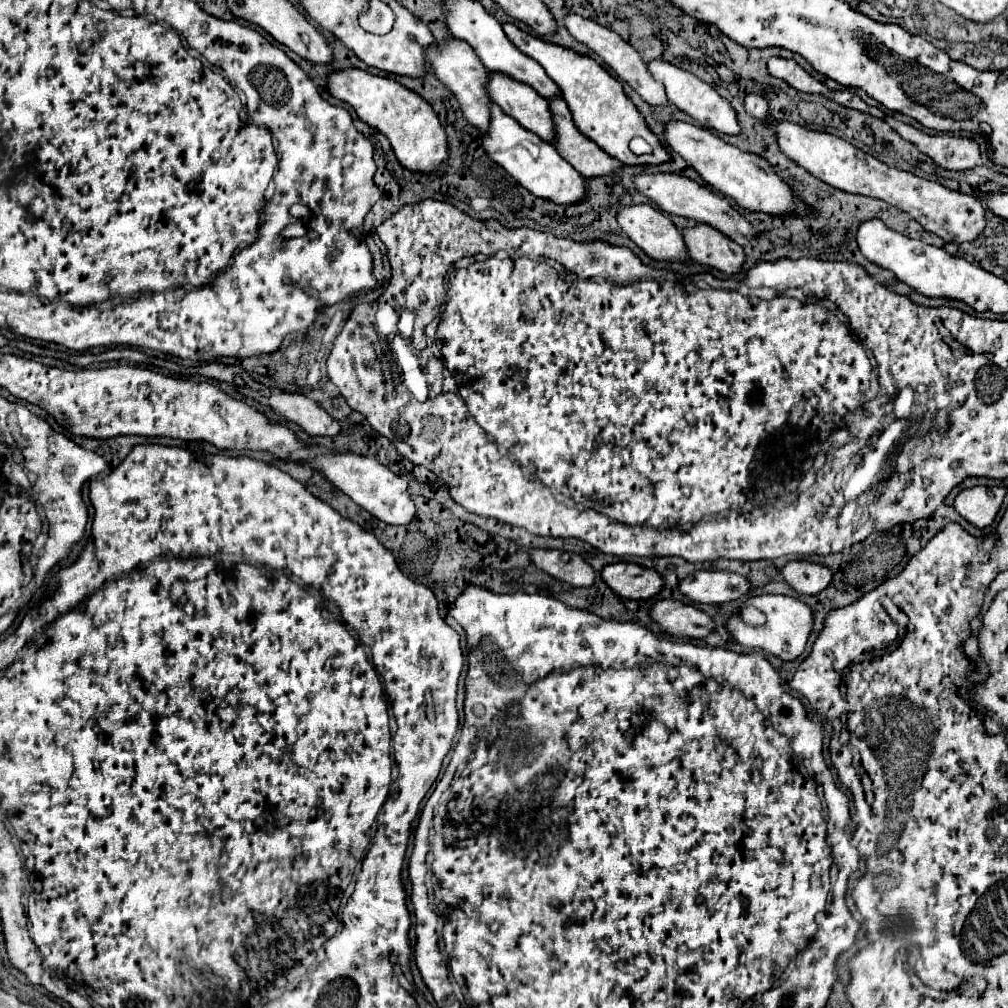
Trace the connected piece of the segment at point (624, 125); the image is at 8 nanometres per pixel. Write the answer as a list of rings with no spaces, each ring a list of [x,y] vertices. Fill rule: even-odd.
[[[503,23],[503,31],[505,31],[507,39],[519,51],[523,51],[531,59],[535,59],[545,69],[545,73],[557,83],[565,103],[569,105],[569,111],[573,115],[575,125],[579,127],[579,131],[585,137],[593,139],[597,145],[603,147],[603,151],[607,151],[611,157],[615,157],[615,159],[619,159],[621,163],[627,163],[627,165],[647,165],[647,163],[659,165],[663,161],[669,161],[669,155],[667,155],[663,143],[647,127],[647,123],[645,123],[643,115],[637,111],[637,107],[627,99],[621,83],[617,79],[613,79],[597,61],[593,61],[587,55],[579,55],[579,53],[575,53],[567,47],[543,41],[539,37],[533,37],[533,35],[521,31],[519,27],[511,25],[511,23]],[[633,137],[643,137],[653,147],[653,153],[635,155],[629,149],[629,141]]]

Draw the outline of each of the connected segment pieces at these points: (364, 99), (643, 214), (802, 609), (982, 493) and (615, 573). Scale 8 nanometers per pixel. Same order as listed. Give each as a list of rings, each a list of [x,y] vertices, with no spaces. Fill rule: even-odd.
[[[357,67],[329,73],[327,91],[331,97],[349,103],[361,121],[379,129],[379,133],[383,133],[391,141],[391,147],[405,169],[421,173],[437,173],[443,169],[441,165],[445,165],[447,157],[445,129],[441,127],[437,113],[431,109],[431,105],[417,93],[409,91],[407,87],[399,85],[389,77],[371,75],[369,71]]]
[[[629,205],[617,213],[619,229],[651,259],[689,259],[679,229],[667,215],[651,205]]]
[[[759,595],[759,597],[749,597],[743,603],[743,607],[759,609],[767,617],[767,623],[763,623],[759,627],[747,627],[741,623],[741,619],[737,615],[733,615],[725,623],[725,629],[731,635],[733,643],[747,647],[747,649],[755,649],[755,651],[759,649],[763,653],[771,653],[783,661],[795,661],[803,653],[803,649],[807,645],[807,637],[813,627],[813,613],[805,603],[801,603],[793,597],[785,597],[785,595]]]
[[[977,485],[971,489],[963,489],[957,497],[953,507],[961,517],[965,517],[975,527],[983,529],[993,523],[1001,503],[1005,497],[1005,487],[985,487]]]
[[[637,563],[605,565],[601,577],[619,597],[625,599],[651,599],[663,585],[659,573]]]

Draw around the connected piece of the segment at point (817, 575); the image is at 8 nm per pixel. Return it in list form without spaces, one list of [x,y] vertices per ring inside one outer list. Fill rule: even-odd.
[[[791,561],[781,569],[783,581],[799,595],[821,593],[829,585],[831,575],[833,573],[827,567],[807,563],[807,561]]]

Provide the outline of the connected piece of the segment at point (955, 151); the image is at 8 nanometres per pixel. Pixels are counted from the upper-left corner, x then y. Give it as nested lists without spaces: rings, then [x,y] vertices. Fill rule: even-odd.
[[[883,115],[883,119],[893,127],[903,139],[917,145],[917,149],[929,155],[937,165],[949,171],[965,171],[979,165],[979,143],[969,137],[953,137],[953,135],[927,135],[913,125],[901,123],[891,115]]]

